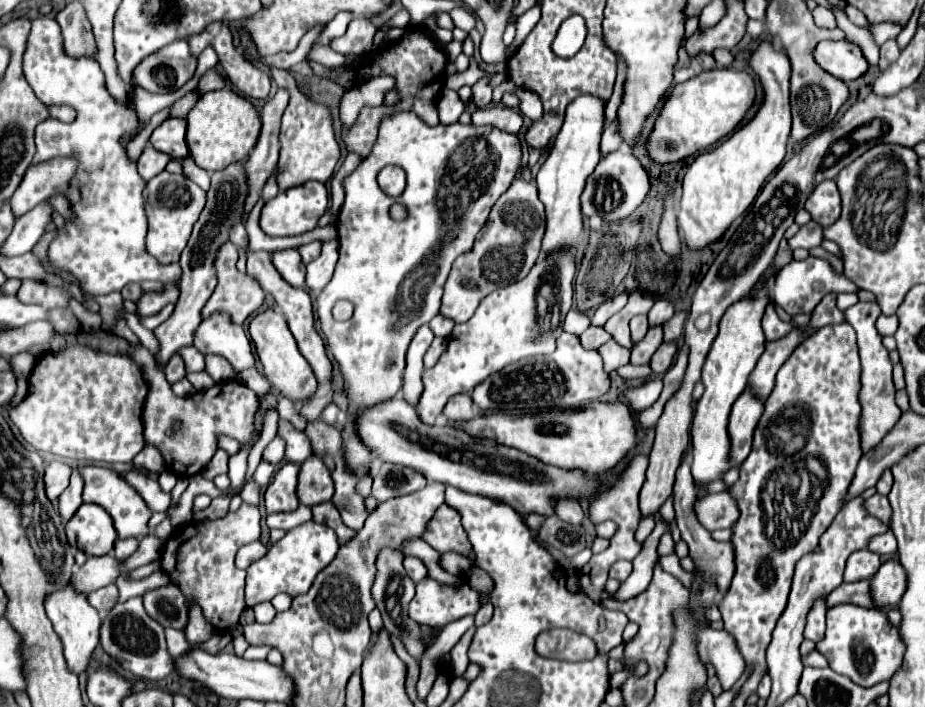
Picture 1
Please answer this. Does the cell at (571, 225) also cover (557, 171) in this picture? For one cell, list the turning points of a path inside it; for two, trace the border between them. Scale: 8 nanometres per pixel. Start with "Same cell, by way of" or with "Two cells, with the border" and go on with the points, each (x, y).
Same cell, by way of (565, 197)

